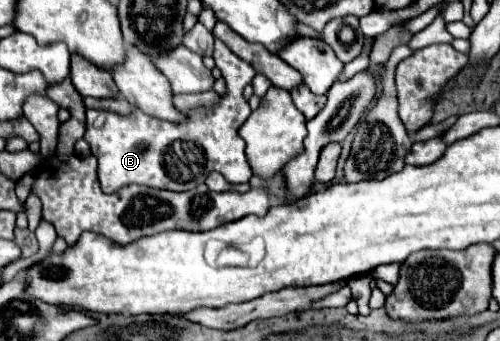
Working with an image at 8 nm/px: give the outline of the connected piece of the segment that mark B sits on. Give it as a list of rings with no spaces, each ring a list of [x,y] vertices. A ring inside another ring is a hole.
[[[215,40],[213,58],[215,58],[215,66],[221,70],[227,90],[225,90],[225,94],[221,94],[219,102],[213,104],[211,108],[185,110],[183,114],[187,116],[187,120],[183,120],[183,122],[173,124],[173,122],[157,120],[153,116],[143,114],[139,108],[135,108],[129,116],[121,116],[121,114],[109,112],[109,110],[87,110],[85,140],[89,142],[93,156],[99,160],[97,176],[99,176],[99,184],[101,184],[103,192],[113,194],[115,190],[119,190],[121,186],[127,186],[127,184],[143,184],[143,186],[151,186],[151,188],[185,192],[185,190],[191,190],[191,188],[203,184],[205,178],[213,170],[221,172],[231,184],[249,182],[249,178],[253,176],[253,170],[245,158],[245,142],[239,136],[239,128],[245,124],[245,120],[251,114],[251,108],[249,108],[247,100],[243,98],[243,88],[245,88],[245,84],[249,84],[253,80],[253,76],[257,72],[245,60],[237,58],[221,40]]]

